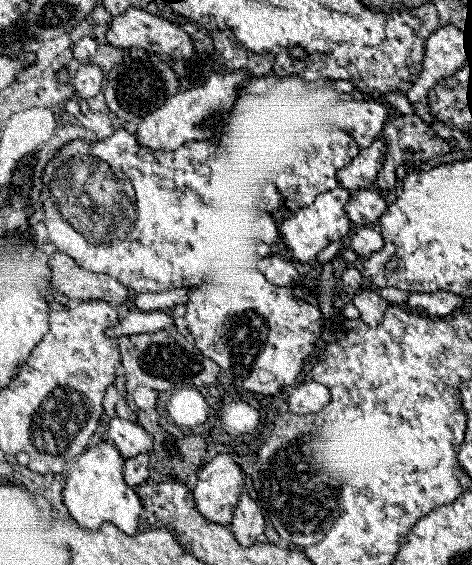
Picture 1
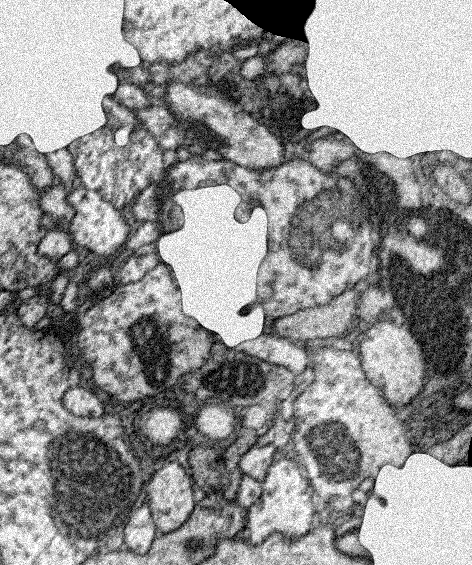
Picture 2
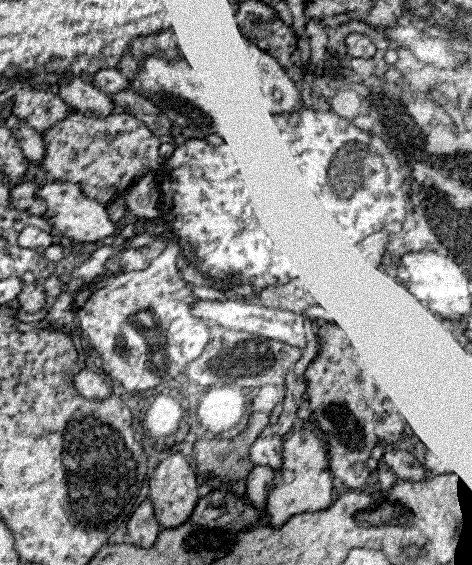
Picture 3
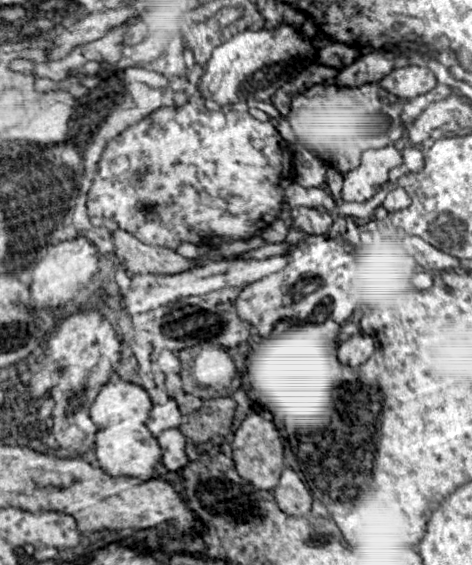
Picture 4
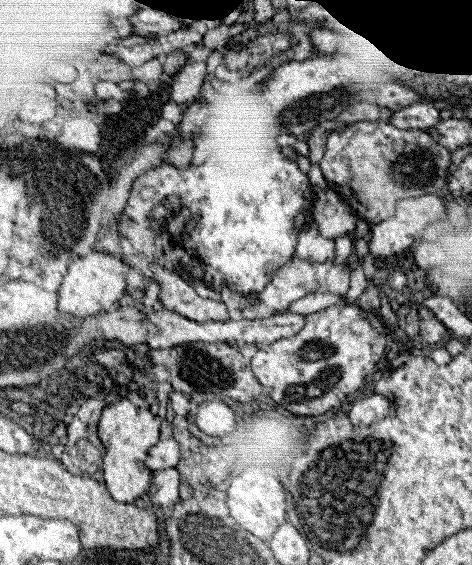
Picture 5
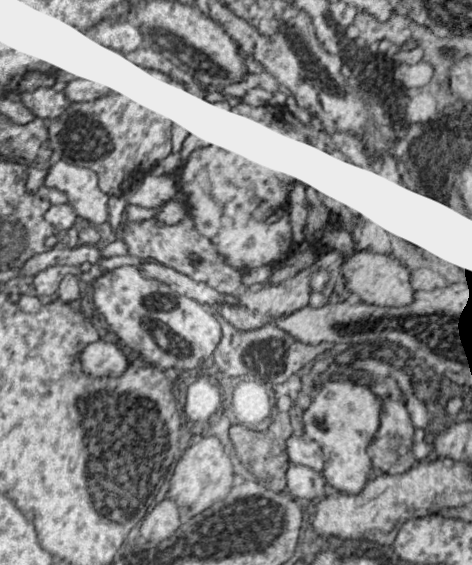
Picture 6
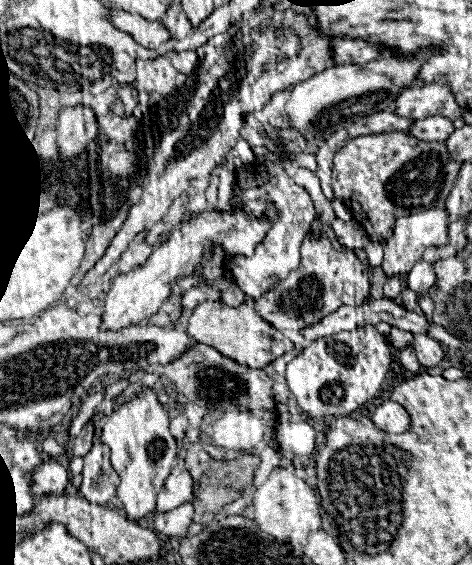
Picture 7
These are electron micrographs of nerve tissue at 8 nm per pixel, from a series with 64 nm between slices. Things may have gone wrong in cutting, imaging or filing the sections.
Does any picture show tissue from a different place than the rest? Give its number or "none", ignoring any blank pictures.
none

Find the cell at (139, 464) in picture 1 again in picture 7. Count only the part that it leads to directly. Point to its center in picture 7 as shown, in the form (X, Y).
(174, 522)

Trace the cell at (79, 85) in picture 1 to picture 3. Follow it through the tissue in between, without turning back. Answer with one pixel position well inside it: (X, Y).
(358, 45)

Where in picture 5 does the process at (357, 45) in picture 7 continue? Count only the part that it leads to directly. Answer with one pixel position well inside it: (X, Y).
(326, 41)

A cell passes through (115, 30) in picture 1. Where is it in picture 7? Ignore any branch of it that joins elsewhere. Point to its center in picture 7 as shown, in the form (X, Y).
(148, 35)

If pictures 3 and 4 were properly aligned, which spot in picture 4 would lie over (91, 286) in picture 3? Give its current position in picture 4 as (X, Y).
(353, 248)

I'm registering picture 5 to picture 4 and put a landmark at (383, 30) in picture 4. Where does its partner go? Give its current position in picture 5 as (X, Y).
(428, 80)

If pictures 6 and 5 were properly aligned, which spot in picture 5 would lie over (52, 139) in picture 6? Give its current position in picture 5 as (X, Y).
(450, 170)

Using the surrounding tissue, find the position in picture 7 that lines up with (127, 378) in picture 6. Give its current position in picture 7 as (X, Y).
(369, 430)

